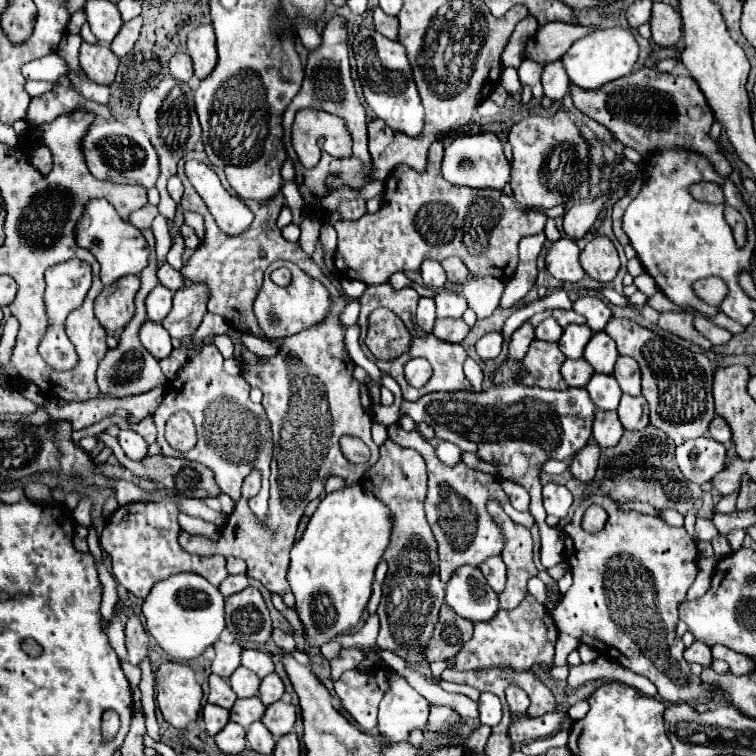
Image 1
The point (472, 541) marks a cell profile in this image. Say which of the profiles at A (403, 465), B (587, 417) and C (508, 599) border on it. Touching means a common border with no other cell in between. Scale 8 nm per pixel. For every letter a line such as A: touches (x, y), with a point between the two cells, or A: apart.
A: touches (424, 502)
B: touches (532, 515)
C: touches (503, 512)

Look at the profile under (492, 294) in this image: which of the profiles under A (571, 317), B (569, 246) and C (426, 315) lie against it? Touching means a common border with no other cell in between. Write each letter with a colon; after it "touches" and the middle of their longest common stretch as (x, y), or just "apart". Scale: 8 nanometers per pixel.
A: apart
B: apart
C: apart

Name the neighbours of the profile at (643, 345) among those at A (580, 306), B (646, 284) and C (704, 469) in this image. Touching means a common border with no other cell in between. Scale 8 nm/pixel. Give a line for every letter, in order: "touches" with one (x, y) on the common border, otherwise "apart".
A: touches (607, 323)
B: apart
C: touches (691, 438)

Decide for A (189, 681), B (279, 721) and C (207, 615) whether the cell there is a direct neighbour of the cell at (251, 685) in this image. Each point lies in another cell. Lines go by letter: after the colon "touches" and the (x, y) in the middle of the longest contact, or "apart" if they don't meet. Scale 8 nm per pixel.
A: apart
B: apart
C: apart

